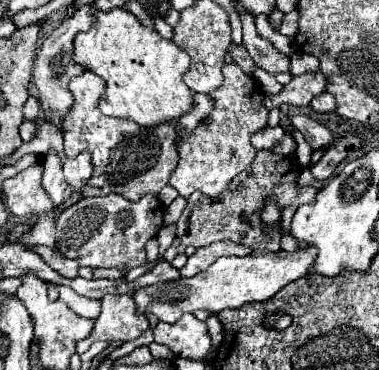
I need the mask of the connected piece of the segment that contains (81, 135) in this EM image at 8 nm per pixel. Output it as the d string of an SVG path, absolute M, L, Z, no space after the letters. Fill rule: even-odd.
M85 71L69 83L73 93L73 105L65 115L65 153L77 155L81 151L91 153L93 175L87 185L81 189L81 197L97 197L117 193L129 201L139 199L141 195L157 195L173 173L179 153L175 147L175 123L161 123L157 127L141 127L131 119L113 119L99 111L97 101L103 93L103 81Z

